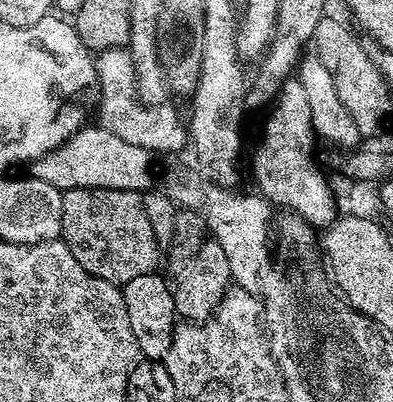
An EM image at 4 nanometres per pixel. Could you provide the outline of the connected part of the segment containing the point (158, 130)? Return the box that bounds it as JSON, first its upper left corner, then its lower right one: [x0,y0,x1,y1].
[94,47,189,154]

